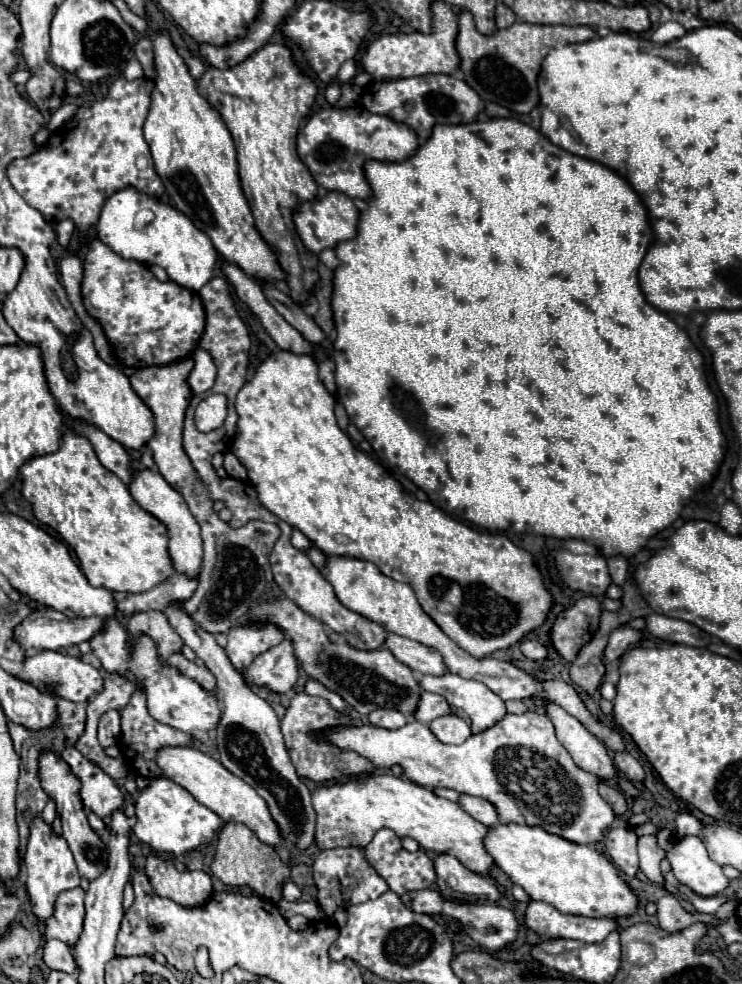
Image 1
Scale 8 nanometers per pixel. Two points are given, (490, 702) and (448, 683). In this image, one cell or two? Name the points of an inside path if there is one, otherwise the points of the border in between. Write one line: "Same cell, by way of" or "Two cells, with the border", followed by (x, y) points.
Same cell, by way of (463, 686)

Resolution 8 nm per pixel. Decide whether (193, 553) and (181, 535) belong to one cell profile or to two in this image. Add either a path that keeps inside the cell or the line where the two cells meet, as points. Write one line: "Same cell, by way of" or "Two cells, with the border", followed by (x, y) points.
Same cell, by way of (187, 544)

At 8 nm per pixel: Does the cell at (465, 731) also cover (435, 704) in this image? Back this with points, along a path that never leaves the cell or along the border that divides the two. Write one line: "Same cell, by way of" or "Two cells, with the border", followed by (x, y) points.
Two cells, with the border (429, 725), (433, 720), (436, 720), (441, 716), (448, 716), (449, 714), (452, 714), (454, 711)

